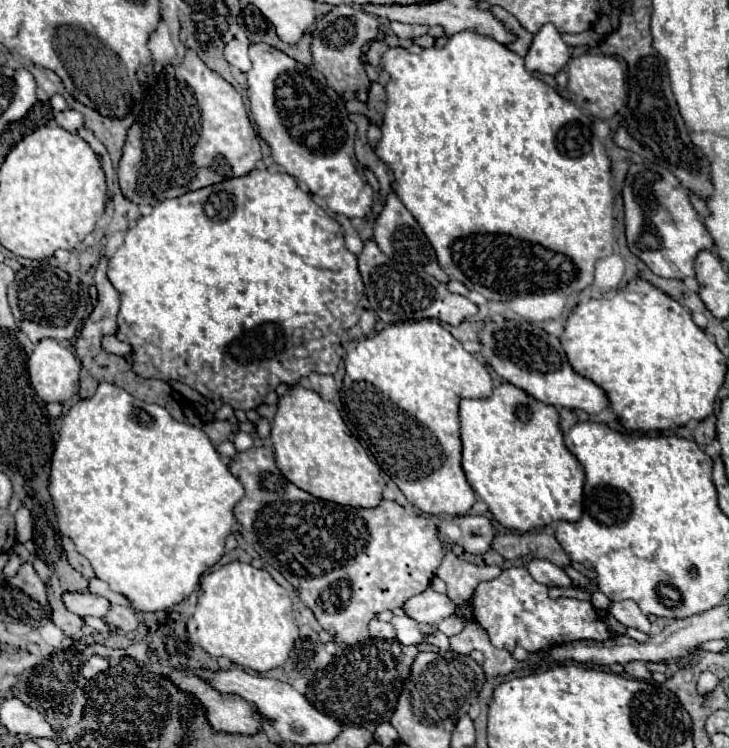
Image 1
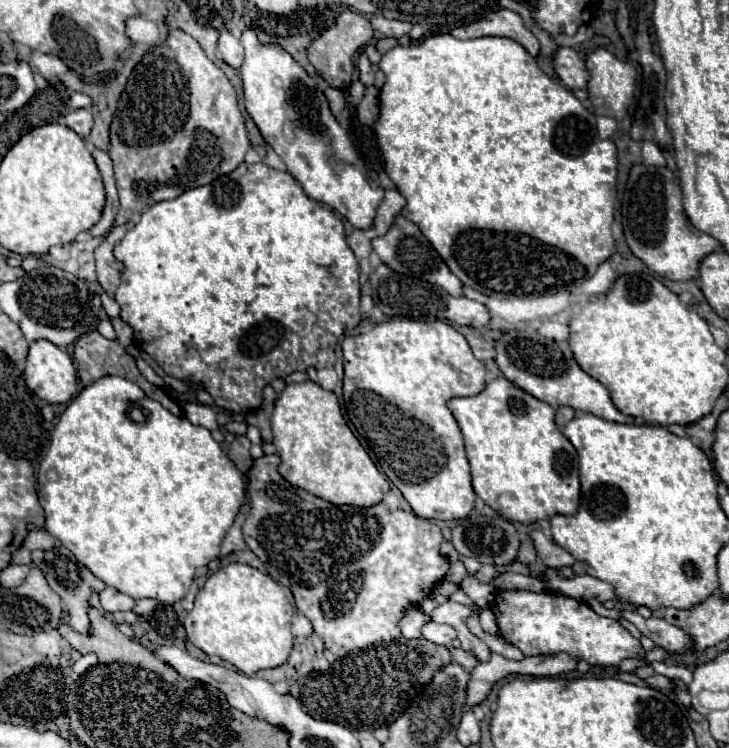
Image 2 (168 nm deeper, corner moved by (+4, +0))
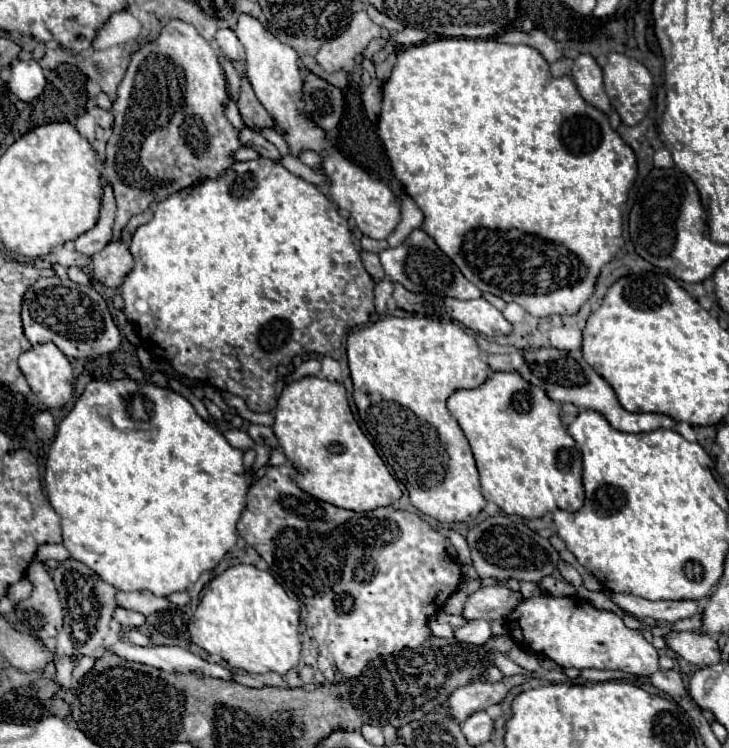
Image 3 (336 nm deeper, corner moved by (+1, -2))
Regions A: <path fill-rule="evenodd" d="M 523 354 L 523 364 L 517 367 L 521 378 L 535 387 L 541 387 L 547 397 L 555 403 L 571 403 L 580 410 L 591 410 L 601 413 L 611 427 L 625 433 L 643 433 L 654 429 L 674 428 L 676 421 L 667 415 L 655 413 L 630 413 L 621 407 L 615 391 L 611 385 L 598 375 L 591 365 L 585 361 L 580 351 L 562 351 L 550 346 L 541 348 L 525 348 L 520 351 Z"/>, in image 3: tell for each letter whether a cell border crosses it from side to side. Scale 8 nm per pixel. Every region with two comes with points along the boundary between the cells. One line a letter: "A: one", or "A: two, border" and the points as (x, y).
A: one

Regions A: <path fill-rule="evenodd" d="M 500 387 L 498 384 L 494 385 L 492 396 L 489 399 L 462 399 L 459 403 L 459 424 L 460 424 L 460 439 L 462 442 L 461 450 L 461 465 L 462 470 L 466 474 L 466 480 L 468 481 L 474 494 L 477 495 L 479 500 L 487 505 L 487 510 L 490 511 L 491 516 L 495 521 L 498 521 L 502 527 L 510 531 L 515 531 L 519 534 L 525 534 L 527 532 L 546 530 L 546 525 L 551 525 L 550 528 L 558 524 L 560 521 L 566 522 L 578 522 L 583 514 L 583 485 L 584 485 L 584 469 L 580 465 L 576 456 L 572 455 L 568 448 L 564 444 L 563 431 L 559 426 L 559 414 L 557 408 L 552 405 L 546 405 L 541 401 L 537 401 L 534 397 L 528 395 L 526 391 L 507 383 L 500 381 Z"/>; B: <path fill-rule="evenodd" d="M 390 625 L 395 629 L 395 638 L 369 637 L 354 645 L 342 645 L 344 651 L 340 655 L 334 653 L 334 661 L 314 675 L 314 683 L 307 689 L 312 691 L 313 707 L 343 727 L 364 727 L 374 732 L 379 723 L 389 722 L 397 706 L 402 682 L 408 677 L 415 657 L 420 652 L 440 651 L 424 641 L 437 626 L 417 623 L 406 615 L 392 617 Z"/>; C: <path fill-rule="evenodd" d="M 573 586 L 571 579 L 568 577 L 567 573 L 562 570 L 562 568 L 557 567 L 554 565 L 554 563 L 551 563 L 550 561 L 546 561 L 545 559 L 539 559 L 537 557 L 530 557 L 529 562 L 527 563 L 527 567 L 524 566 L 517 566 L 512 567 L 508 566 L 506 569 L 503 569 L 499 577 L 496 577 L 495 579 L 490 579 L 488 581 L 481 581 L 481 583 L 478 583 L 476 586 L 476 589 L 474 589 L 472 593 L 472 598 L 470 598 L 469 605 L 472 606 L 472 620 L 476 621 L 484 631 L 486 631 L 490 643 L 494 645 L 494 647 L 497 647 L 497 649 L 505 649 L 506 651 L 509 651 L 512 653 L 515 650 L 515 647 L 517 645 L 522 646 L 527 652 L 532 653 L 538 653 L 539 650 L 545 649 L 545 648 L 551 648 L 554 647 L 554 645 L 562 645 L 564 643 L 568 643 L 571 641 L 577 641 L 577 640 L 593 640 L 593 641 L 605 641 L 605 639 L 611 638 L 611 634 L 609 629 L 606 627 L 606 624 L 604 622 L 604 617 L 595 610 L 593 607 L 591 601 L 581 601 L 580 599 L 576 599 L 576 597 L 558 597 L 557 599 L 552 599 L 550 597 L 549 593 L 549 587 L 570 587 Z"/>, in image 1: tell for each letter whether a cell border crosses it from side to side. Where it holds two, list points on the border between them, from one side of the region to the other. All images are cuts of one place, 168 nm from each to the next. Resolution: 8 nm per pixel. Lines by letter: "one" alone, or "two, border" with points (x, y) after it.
A: one
B: two, border (394, 640), (405, 645), (418, 644), (423, 641)
C: two, border (526, 567), (527, 572), (535, 580), (548, 587)

